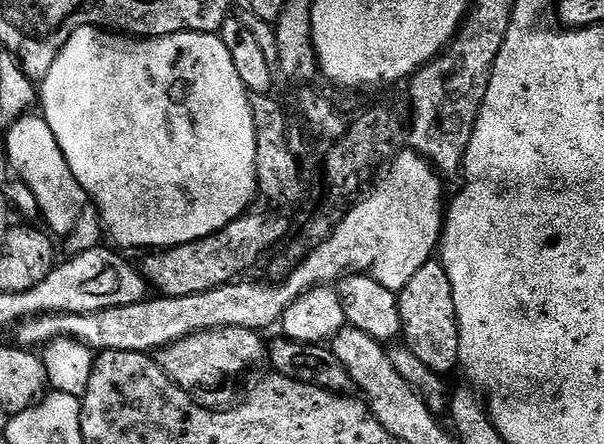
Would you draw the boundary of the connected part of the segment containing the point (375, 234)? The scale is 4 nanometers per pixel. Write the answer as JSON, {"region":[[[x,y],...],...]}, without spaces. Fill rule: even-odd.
{"region":[[[398,152],[393,160],[388,162],[387,168],[380,178],[382,181],[378,180],[372,186],[371,192],[362,197],[361,202],[344,219],[337,222],[329,240],[311,249],[301,260],[301,264],[293,268],[293,272],[288,277],[274,280],[272,282],[274,285],[264,285],[261,281],[238,279],[227,285],[215,287],[211,291],[203,291],[199,295],[179,295],[178,297],[153,295],[134,305],[124,305],[98,313],[42,313],[40,317],[28,317],[27,320],[16,326],[16,344],[21,347],[37,347],[33,345],[44,347],[50,341],[69,337],[92,351],[127,351],[128,353],[152,354],[179,339],[187,339],[191,335],[212,329],[243,327],[244,329],[266,331],[265,329],[271,328],[272,325],[274,328],[280,322],[283,311],[287,311],[291,302],[302,297],[308,289],[316,289],[322,283],[336,282],[352,272],[364,273],[365,276],[375,279],[383,287],[387,287],[392,293],[398,294],[403,287],[407,287],[411,275],[415,275],[415,271],[419,271],[419,267],[423,267],[423,263],[434,260],[441,243],[441,230],[443,228],[442,178],[437,170],[418,153],[401,152]]]}

